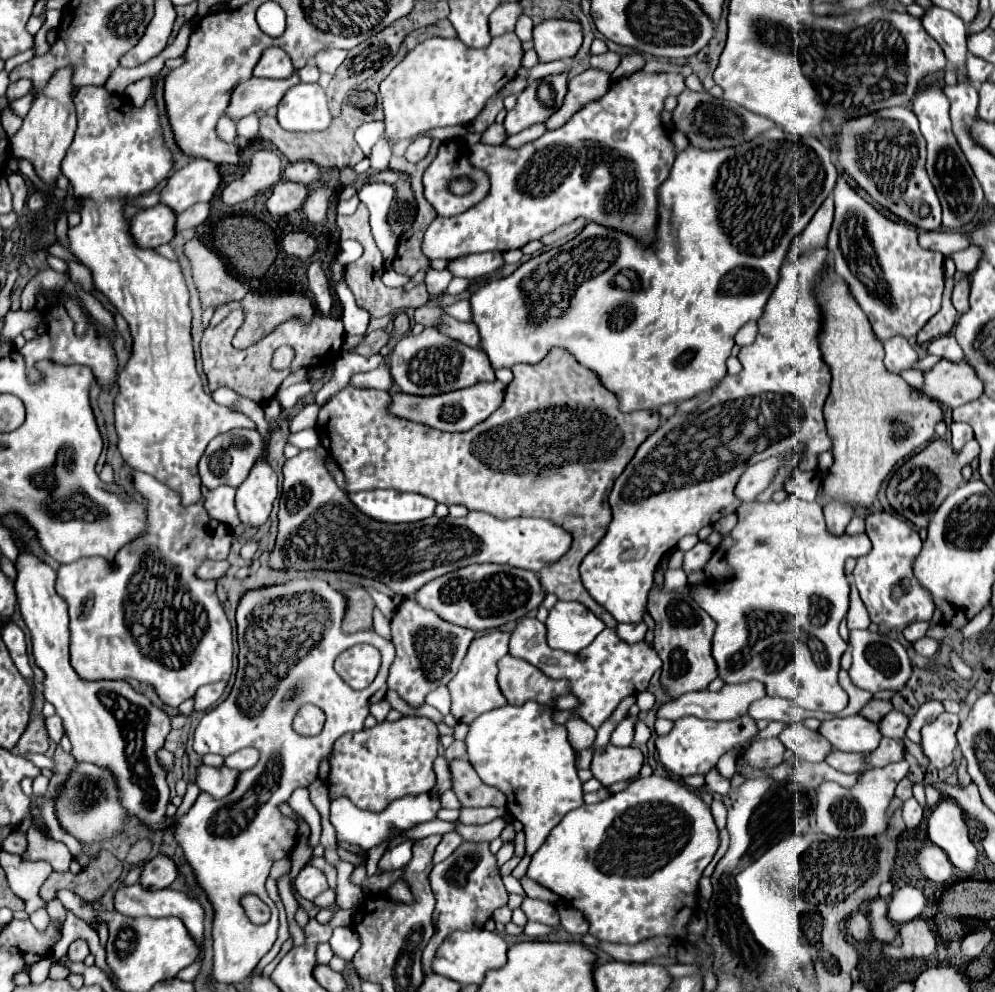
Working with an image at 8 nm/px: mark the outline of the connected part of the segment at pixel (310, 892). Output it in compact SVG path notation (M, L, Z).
M304 865L300 869L300 873L296 875L296 879L294 879L294 887L296 887L296 893L300 897L312 901L324 889L328 889L328 883L326 883L326 877L324 877L324 873L320 869L316 869L312 865Z

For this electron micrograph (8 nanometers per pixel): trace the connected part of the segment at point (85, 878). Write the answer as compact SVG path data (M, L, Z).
M100 849L88 863L86 869L82 869L78 875L66 871L66 873L52 872L41 886L39 895L48 902L56 898L60 889L70 889L84 897L88 903L94 903L100 899L108 887L120 877L122 863L108 851Z

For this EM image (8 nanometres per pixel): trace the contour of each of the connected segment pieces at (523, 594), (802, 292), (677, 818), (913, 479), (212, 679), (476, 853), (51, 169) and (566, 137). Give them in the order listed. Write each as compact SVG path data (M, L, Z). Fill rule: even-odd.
M488 563L488 565L468 565L464 569L446 573L444 577L436 577L436 581L428 581L428 585L422 585L418 589L414 593L414 599L422 607L438 613L440 619L448 623L472 631L486 631L506 625L510 621L518 621L528 613L536 611L544 595L546 593L532 571Z
M816 249L816 251L812 251L812 255L802 257L802 259L798 259L798 261L784 261L784 265L780 267L780 281L778 281L776 289L772 291L772 295L770 295L770 299L768 299L768 303L766 303L766 307L764 307L764 313L762 313L762 317L760 317L756 341L754 341L752 345L746 345L746 347L740 349L738 359L740 359L740 363L742 363L744 369L742 369L738 375L734 375L734 377L724 377L724 379L716 385L716 389L710 393L710 397L708 397L706 401L702 401L692 413L676 413L678 419L674 419L674 417L666 419L666 421L638 447L638 451L636 451L636 455L632 457L632 461L626 465L626 469L622 471L622 475L616 479L616 483L614 483L614 487L612 487L612 491L610 491L612 521L610 521L610 525L608 525L608 531L606 531L604 539L600 539L600 543L598 543L598 545L584 557L584 561L580 563L580 577L582 577L582 583L584 583L586 591L588 591L616 621L620 621L620 623L628 623L628 621L630 621L630 623L632 623L632 621L638 623L638 621L642 621L642 615L644 615L644 611L646 611L646 597L648 597L648 591L650 591L650 587L652 587L652 577L654 577L654 569L656 569L658 561L660 561L670 549L676 547L676 543L678 543L680 537L690 535L690 533L698 533L702 527L712 525L712 523L716 523L720 517L724 517L724 515L736 511L736 507L740 505L740 501L738 501L736 495L734 495L734 487L736 487L740 475L742 475L752 463L758 463L758 461L764 461L764 459L770 459L770 457L782 457L782 453L790 453L790 455L792 455L796 449L790 449L790 439L794 439L794 441L798 441L800 445L804 445L804 455L802 455L802 459L792 459L788 465L782 465L782 467L776 471L776 479L772 479L772 483L760 493L760 501L770 501L770 499L772 499L772 493L774 493L776 489L782 489L782 487L784 487L784 481L788 479L790 467L800 467L802 463L806 463L806 469L816 469L816 467L818 467L818 463L816 463L818 453L830 451L832 441L830 441L830 437L826 435L826 425L824 425L824 417L822 417L822 407L824 407L824 401L826 401L826 397L828 397L828 393L830 393L830 369L828 369L828 365L822 361L820 347L818 347L820 307L818 307L816 297L814 297L814 293L812 293L812 285L814 285L816 277L820 275L820 269L824 269L826 263L828 263L828 261L826 261L826 255L828 255L826 249ZM684 415L698 415L698 441L696 441L696 445L692 445L696 435L694 435L694 431L688 429L690 423L688 423L688 419L686 419Z
M650 775L638 777L624 791L596 805L582 805L566 813L548 835L548 841L532 855L526 875L582 911L590 925L588 933L600 941L626 945L650 937L682 941L698 903L698 881L718 847L720 837L710 807L690 787L668 777Z
M934 439L926 449L922 449L918 455L914 455L910 461L906 461L894 477L888 481L888 501L894 511L904 515L908 521L912 521L918 527L926 527L932 513L942 505L942 501L948 497L950 491L954 491L962 481L962 467L968 465L972 459L978 457L978 445L976 441L970 441L962 447L962 451L954 451L952 445L944 439Z
M132 471L132 483L134 489L144 497L144 509L146 509L146 531L144 535L140 535L136 541L130 541L128 545L124 545L116 557L112 559L112 563L104 557L88 557L88 559L78 559L74 563L68 565L60 565L58 569L58 581L56 581L56 591L58 595L62 595L68 603L70 609L70 655L72 655L72 667L76 669L76 673L82 679L138 679L142 683L148 683L156 695L160 697L160 701L168 707L178 707L180 703L184 703L186 699L194 697L196 689L208 683L216 683L216 681L228 681L230 673L232 673L232 627L230 621L226 619L226 613L216 597L216 581L204 581L200 577L196 577L196 569L200 567L200 563L204 559L226 559L230 553L230 545L232 545L232 535L230 529L214 519L208 519L208 513L202 507L202 501L190 507L184 507L180 503L180 495L174 493L168 485L162 485L160 481L156 481L152 475L140 473L140 471Z
M462 841L462 845L444 861L436 863L432 873L430 873L430 885L432 893L436 897L436 933L428 941L424 955L422 955L422 965L424 973L430 973L432 957L436 949L442 945L442 941L452 933L452 931L470 931L476 927L484 927L484 923L492 917L492 913L506 905L508 901L508 891L504 889L504 883L500 879L500 869L496 865L496 857L490 853L490 843L472 843L472 841Z
M72 67L58 69L50 77L46 87L42 87L40 91L32 89L32 93L34 93L32 107L30 107L28 115L24 117L22 129L10 139L12 155L28 159L34 165L36 173L50 185L56 183L56 179L62 171L60 163L76 133L76 111L74 111L74 103L72 103L72 91L74 91Z
M634 73L630 77L622 77L618 81L612 81L612 87L608 89L608 93L598 99L598 101L592 101L588 103L586 107L582 107L566 125L562 125L560 129L556 131L546 131L540 139L532 141L532 143L526 143L524 147L520 149L510 149L510 147L504 147L504 145L482 145L482 143L476 143L472 145L468 151L470 151L470 163L474 167L482 167L486 171L486 175L492 175L492 187L488 191L488 195L474 207L470 207L468 211L464 211L462 215L456 215L456 217L436 217L426 235L424 235L424 243L422 243L422 253L428 257L428 259L458 259L458 257L464 257L464 255L470 255L470 253L482 253L482 251L506 251L506 249L520 249L524 247L528 241L532 239L540 239L542 235L554 231L556 227L564 225L564 223L570 223L574 221L576 217L586 217L588 221L594 221L594 223L600 223L600 225L606 225L606 227L614 227L614 229L622 229L622 231L628 231L636 237L640 237L642 243L648 243L652 241L652 233L656 231L656 189L662 185L662 181L668 177L670 169L672 169L672 163L674 163L674 145L670 141L670 137L666 135L662 123L660 123L660 111L664 109L664 99L670 97L670 95L680 95L684 91L684 77L678 75L678 73Z

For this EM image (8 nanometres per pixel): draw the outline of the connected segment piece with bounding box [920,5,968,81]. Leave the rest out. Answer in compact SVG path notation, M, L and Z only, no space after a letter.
M928 7L922 15L922 25L932 35L948 57L948 67L958 73L958 81L966 81L964 63L966 63L966 25L952 11L942 7Z

